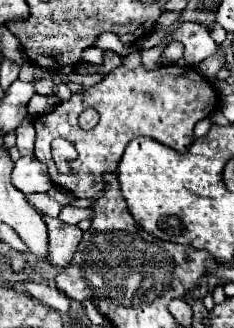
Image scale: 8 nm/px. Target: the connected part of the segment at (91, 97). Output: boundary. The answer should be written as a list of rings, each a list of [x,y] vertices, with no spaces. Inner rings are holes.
[[[123,65],[111,71],[101,83],[89,87],[83,95],[75,93],[69,101],[59,103],[51,113],[35,119],[37,139],[35,139],[35,157],[49,167],[51,181],[57,187],[63,187],[73,197],[99,197],[105,187],[103,175],[115,173],[117,163],[133,137],[151,137],[179,153],[187,153],[193,143],[193,127],[197,121],[211,115],[217,109],[217,97],[213,87],[193,69],[179,65],[165,65],[155,71],[147,71],[145,67],[137,67],[133,71]],[[93,107],[99,109],[101,121],[95,129],[83,131],[77,125],[77,117],[83,109]],[[55,137],[71,139],[77,147],[79,157],[69,161],[71,173],[63,175],[57,171],[51,159],[51,141]]]

